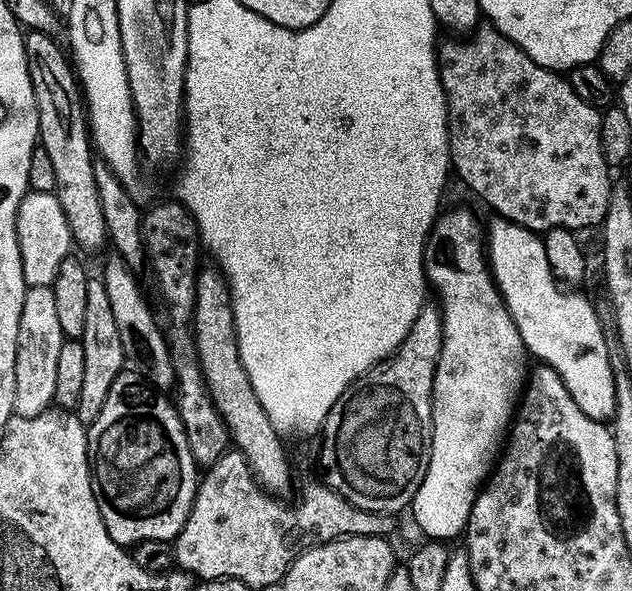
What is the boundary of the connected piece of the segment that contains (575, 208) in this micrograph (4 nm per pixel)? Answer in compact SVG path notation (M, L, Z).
M491 25L477 26L467 37L456 37L453 43L441 42L438 47L438 66L440 84L444 90L444 100L448 106L448 157L451 170L485 203L496 210L501 219L509 219L511 223L522 225L526 229L543 233L555 227L565 227L567 231L583 232L583 227L599 228L606 217L606 209L610 205L614 180L608 176L610 164L605 161L600 140L601 112L576 95L569 80L563 74L547 71L538 65L514 41L510 41L497 27Z

